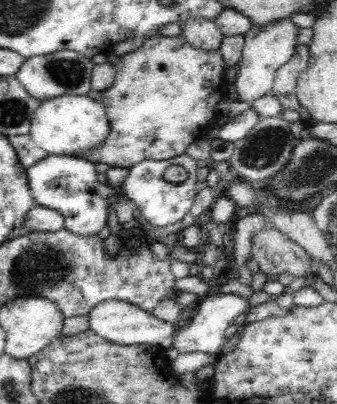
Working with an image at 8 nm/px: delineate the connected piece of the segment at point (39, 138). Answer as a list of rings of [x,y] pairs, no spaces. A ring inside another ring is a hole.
[[[64,95],[45,100],[32,114],[29,135],[47,155],[79,156],[83,150],[99,146],[108,134],[108,118],[103,103],[89,96]]]

